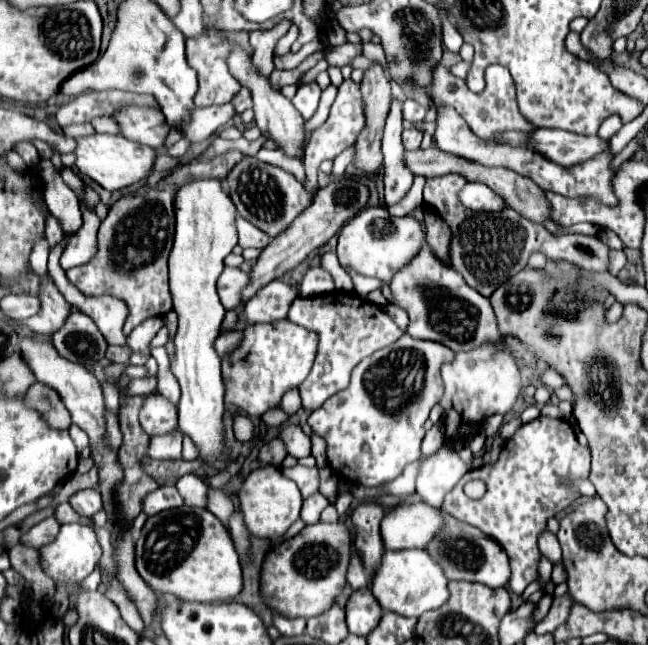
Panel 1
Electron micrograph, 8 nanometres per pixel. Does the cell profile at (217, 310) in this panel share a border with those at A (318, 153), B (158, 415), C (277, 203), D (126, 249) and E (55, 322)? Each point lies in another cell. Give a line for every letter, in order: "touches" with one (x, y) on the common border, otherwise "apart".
A: apart
B: touches (176, 416)
C: touches (231, 198)
D: touches (174, 229)
E: apart

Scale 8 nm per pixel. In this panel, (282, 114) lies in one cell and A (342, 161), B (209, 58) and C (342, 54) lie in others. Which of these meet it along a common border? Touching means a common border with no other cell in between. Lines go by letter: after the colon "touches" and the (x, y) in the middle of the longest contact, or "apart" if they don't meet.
A: apart
B: touches (228, 65)
C: apart

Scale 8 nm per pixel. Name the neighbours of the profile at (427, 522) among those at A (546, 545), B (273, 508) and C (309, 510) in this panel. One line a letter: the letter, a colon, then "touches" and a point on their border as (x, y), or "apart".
A: apart
B: apart
C: apart

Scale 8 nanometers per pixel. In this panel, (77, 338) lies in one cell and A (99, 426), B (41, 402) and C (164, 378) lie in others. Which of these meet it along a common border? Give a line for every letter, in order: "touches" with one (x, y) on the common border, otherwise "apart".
A: touches (64, 357)
B: apart
C: apart

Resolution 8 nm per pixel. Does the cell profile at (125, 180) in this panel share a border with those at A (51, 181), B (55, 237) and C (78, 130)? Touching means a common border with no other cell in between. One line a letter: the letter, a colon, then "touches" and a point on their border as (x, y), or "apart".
A: apart
B: apart
C: touches (86, 135)

